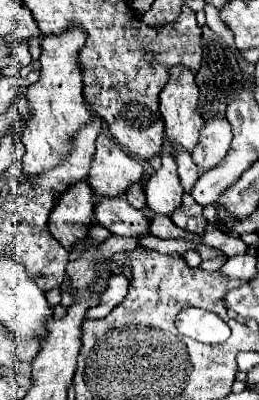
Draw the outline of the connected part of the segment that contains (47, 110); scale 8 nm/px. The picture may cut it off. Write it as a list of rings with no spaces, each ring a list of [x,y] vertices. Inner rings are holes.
[[[75,25],[67,27],[61,33],[43,35],[41,39],[41,77],[23,93],[29,103],[29,117],[23,127],[23,143],[27,147],[27,153],[23,155],[23,173],[27,177],[55,167],[67,155],[75,131],[91,119],[89,109],[85,107],[79,65],[79,51],[83,49],[85,41],[87,33]]]

